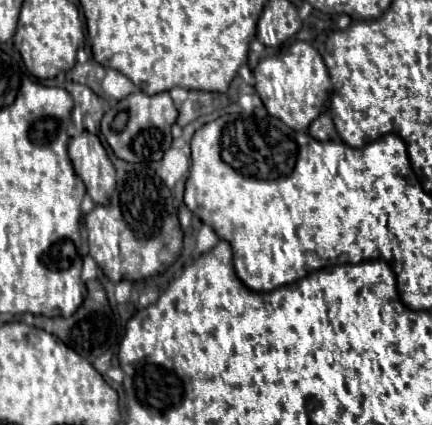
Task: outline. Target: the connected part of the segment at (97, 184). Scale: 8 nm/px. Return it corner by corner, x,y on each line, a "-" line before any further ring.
81,133
69,141
69,159
83,179
93,203
107,203
115,189
115,167
95,133

